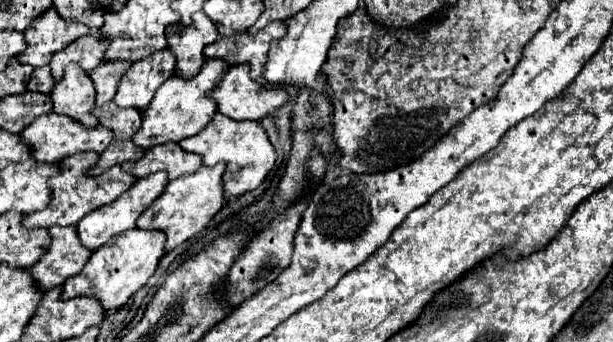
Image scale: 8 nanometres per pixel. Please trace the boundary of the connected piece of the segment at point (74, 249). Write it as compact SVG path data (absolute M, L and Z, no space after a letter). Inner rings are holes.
M54 226L48 228L48 234L52 238L48 252L34 266L28 268L28 274L42 292L62 286L66 278L78 274L92 254L88 248L80 244L74 226L72 228Z

